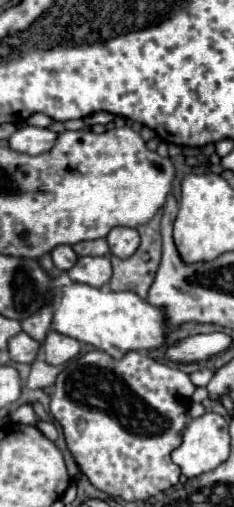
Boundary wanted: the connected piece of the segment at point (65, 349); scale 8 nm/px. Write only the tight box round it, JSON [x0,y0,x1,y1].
[44,330,82,366]

